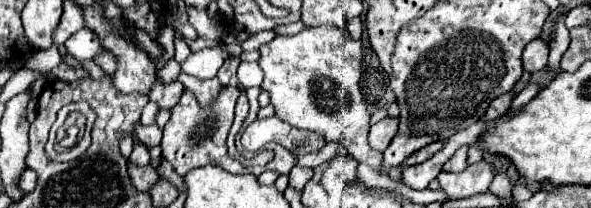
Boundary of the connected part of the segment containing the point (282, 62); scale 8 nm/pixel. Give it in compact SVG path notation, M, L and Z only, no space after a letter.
M336 26L306 28L294 36L276 36L260 48L258 64L264 70L262 90L270 94L276 116L296 128L322 132L328 142L342 144L352 158L380 168L382 154L368 144L370 112L358 80L362 66L362 42L352 40Z

